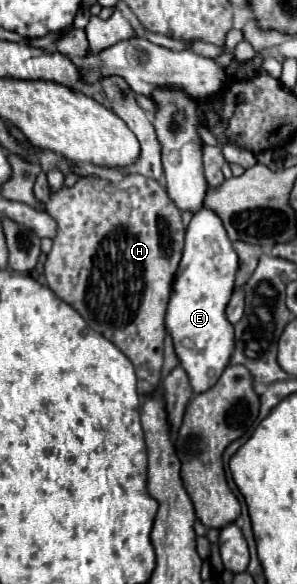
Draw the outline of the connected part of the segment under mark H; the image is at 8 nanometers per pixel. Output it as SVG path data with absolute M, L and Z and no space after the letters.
M42 171L36 179L34 195L38 201L46 203L48 215L58 223L54 245L44 265L48 287L58 299L74 307L94 331L110 339L132 361L138 377L138 393L152 393L160 383L162 343L166 335L164 317L184 247L180 211L158 181L142 175L126 175L120 183L92 175L78 179L74 187L62 187L52 195L46 183L46 173Z

